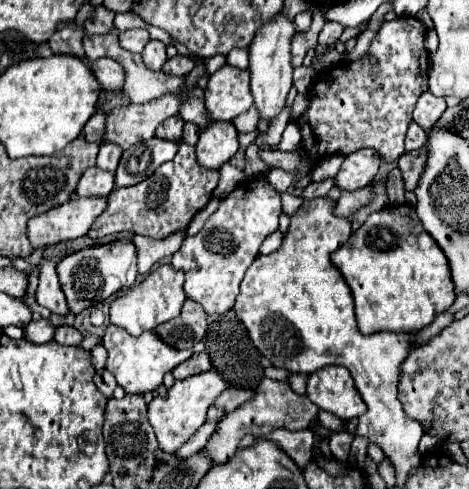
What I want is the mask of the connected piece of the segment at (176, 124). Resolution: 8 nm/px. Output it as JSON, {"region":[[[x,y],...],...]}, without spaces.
{"region":[[[171,116],[167,118],[165,122],[159,124],[157,128],[157,134],[159,138],[165,138],[165,140],[173,140],[173,142],[179,142],[181,140],[181,134],[183,134],[183,118],[181,116]]]}

